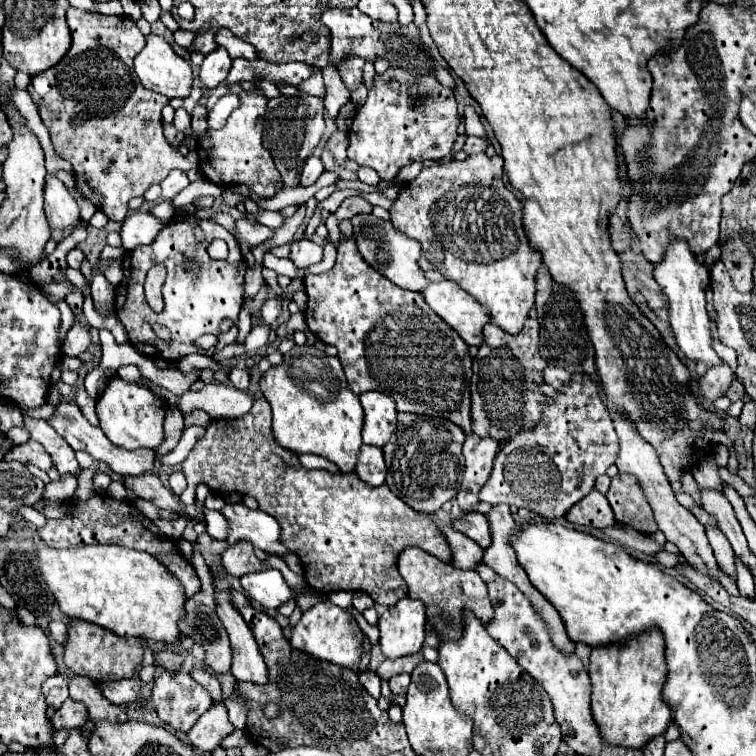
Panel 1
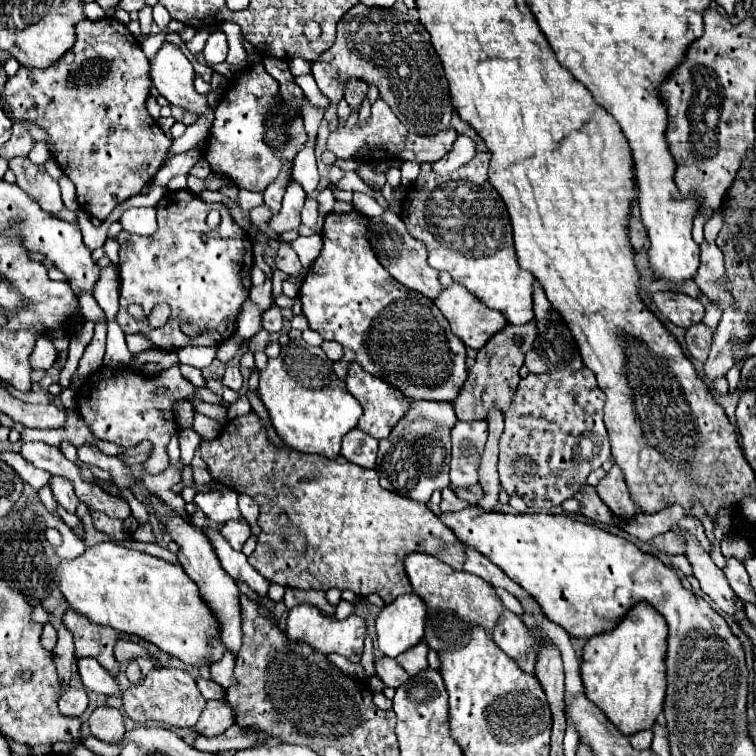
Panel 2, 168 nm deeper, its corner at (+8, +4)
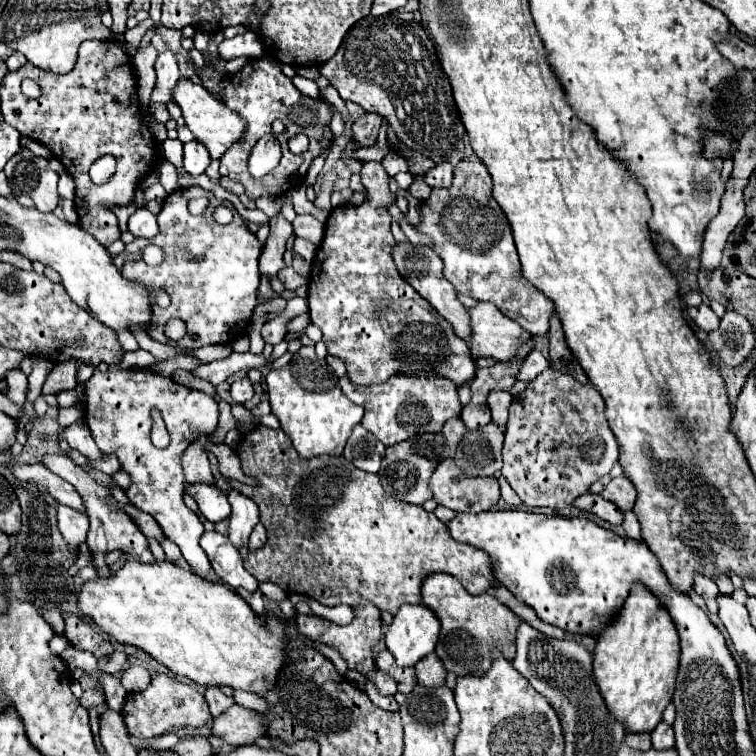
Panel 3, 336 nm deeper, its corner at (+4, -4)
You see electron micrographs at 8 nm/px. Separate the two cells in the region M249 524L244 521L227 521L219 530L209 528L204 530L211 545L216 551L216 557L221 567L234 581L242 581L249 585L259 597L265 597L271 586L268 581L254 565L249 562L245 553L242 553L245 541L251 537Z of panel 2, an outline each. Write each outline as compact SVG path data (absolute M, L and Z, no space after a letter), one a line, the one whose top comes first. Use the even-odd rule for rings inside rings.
M227 521L226 524L220 527L221 535L226 541L233 546L233 549L242 551L245 541L251 537L249 524L244 521Z
M216 528L204 530L204 534L206 534L214 551L216 551L216 557L225 572L234 581L242 581L249 585L259 597L265 597L271 586L271 581L268 581L264 575L259 573L258 569L255 569L245 553L233 549L233 546L224 539L220 530Z

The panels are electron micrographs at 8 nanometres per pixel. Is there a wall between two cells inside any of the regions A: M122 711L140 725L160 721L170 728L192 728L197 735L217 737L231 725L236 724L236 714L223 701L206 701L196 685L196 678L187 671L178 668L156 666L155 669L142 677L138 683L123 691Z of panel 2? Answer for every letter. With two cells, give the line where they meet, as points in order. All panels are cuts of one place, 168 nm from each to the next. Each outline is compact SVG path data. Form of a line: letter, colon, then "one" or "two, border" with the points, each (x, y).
A: two, border (206, 701), (199, 715), (192, 728)

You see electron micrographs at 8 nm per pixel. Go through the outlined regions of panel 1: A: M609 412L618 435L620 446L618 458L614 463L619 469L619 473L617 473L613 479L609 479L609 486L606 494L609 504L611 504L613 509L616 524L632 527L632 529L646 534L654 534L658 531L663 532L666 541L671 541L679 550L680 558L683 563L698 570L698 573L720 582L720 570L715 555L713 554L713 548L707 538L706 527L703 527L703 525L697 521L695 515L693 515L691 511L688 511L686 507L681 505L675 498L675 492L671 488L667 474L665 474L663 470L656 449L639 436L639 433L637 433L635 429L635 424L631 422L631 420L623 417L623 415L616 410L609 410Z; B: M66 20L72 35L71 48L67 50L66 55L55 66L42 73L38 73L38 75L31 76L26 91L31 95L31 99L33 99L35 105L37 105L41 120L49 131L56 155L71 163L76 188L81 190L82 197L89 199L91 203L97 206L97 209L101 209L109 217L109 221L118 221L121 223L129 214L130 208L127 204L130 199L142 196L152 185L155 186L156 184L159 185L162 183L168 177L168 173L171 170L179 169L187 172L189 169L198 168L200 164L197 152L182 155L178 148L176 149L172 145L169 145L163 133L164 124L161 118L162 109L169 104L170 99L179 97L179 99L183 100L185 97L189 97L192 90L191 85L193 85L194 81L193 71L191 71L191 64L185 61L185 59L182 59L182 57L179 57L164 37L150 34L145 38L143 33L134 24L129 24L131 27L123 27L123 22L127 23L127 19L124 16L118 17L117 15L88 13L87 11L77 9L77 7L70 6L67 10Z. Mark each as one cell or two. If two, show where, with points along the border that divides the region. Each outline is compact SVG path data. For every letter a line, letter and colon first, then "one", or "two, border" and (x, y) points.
A: two, border (619, 472), (627, 472), (638, 481), (643, 495), (652, 509), (654, 521), (659, 530)
B: two, border (146, 38), (146, 43), (133, 60), (135, 74), (144, 86), (160, 92), (169, 99)

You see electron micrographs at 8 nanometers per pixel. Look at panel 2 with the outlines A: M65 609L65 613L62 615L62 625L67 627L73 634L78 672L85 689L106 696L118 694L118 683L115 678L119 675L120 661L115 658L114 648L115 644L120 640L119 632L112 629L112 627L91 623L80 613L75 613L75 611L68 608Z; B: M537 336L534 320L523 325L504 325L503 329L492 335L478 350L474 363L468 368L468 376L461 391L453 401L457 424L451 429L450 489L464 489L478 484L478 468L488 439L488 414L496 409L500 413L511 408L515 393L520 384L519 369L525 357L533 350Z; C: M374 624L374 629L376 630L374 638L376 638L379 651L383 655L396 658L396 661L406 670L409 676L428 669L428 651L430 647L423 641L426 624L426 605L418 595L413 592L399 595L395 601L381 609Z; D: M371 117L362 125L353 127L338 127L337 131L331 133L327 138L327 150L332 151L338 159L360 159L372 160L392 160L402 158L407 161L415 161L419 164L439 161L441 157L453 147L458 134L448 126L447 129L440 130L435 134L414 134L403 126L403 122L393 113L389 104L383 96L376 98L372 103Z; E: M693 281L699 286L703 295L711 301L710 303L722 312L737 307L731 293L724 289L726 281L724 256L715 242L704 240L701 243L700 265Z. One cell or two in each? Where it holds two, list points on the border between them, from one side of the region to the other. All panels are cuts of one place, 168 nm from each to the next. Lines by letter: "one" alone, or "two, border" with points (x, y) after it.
A: two, border (78, 660), (83, 656), (94, 658), (114, 678)
B: two, border (458, 420), (472, 421), (485, 420)
C: two, border (422, 640), (408, 649), (395, 657)
D: one
E: one

